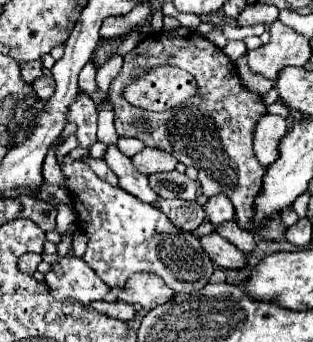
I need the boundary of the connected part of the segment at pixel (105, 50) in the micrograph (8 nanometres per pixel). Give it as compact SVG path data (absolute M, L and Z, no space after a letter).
M127 33L119 35L119 37L103 39L103 41L97 45L97 49L95 49L95 53L93 53L93 65L95 65L97 69L99 69L101 65L105 65L105 63L115 55L115 51L119 49L119 45L125 41L125 35L127 35Z

